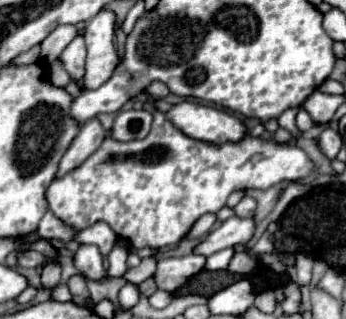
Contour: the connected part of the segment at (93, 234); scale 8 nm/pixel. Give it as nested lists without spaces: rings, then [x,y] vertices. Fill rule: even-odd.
[[[94,223],[92,227],[78,231],[74,241],[82,243],[82,245],[96,245],[100,249],[102,255],[108,255],[112,251],[112,247],[116,245],[116,233],[106,225],[106,223]]]

